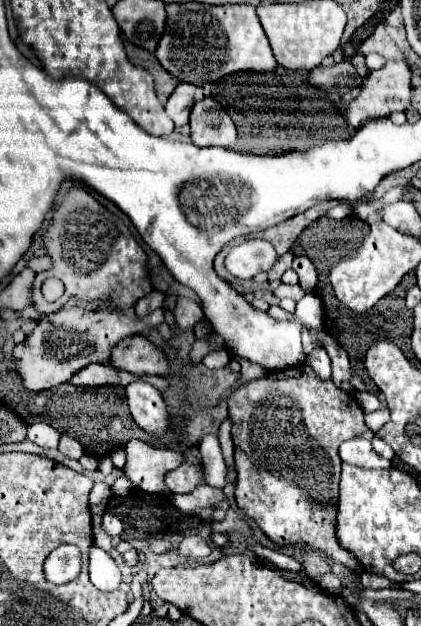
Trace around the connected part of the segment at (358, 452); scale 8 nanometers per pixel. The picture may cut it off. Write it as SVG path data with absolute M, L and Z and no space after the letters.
M355 437L345 441L339 447L339 455L345 463L357 465L357 467L367 467L367 469L383 469L383 467L391 467L391 463L383 457L379 457L373 447L371 441L363 439L363 437Z

